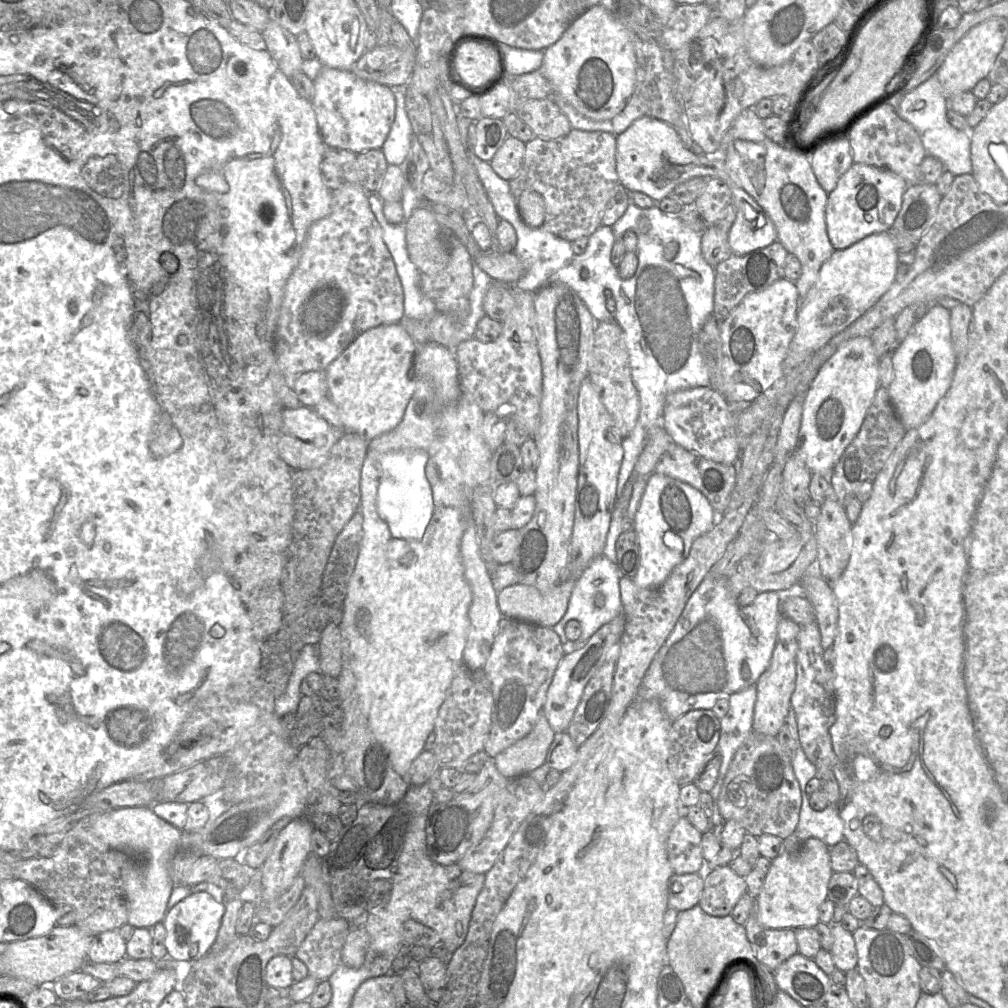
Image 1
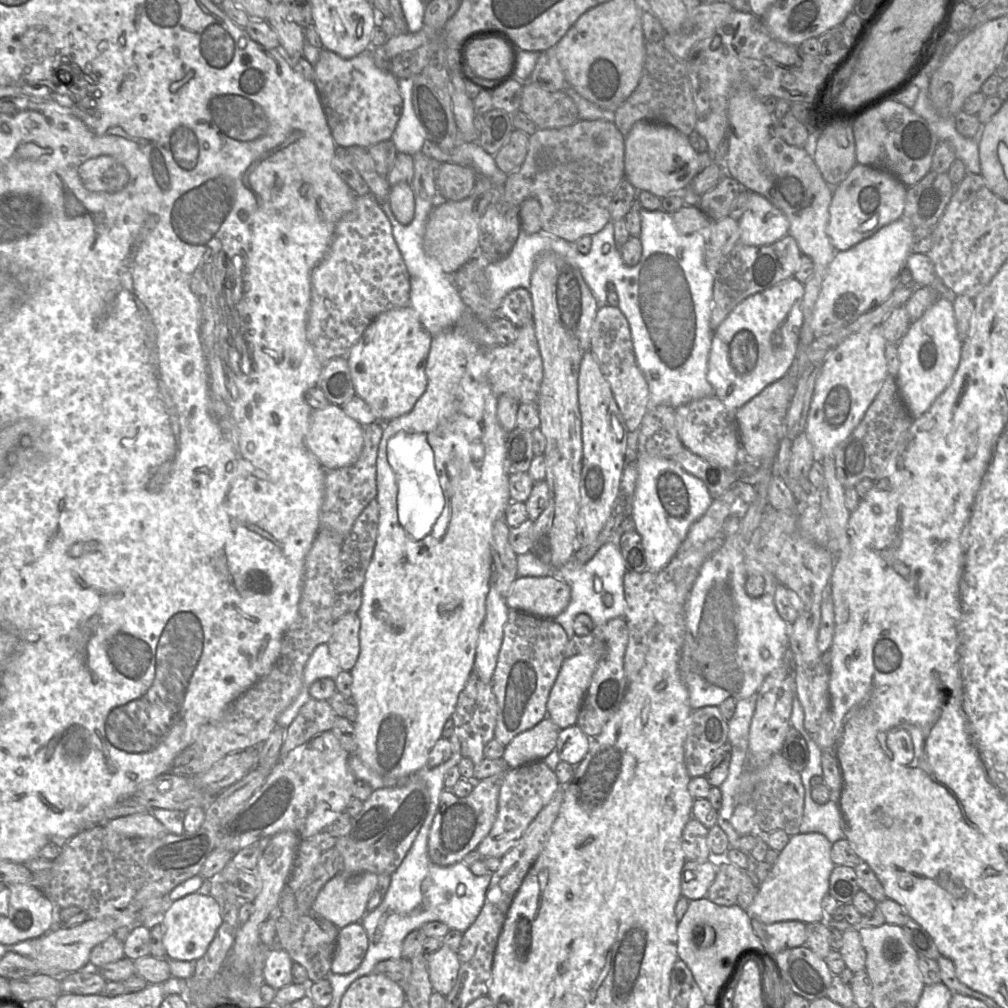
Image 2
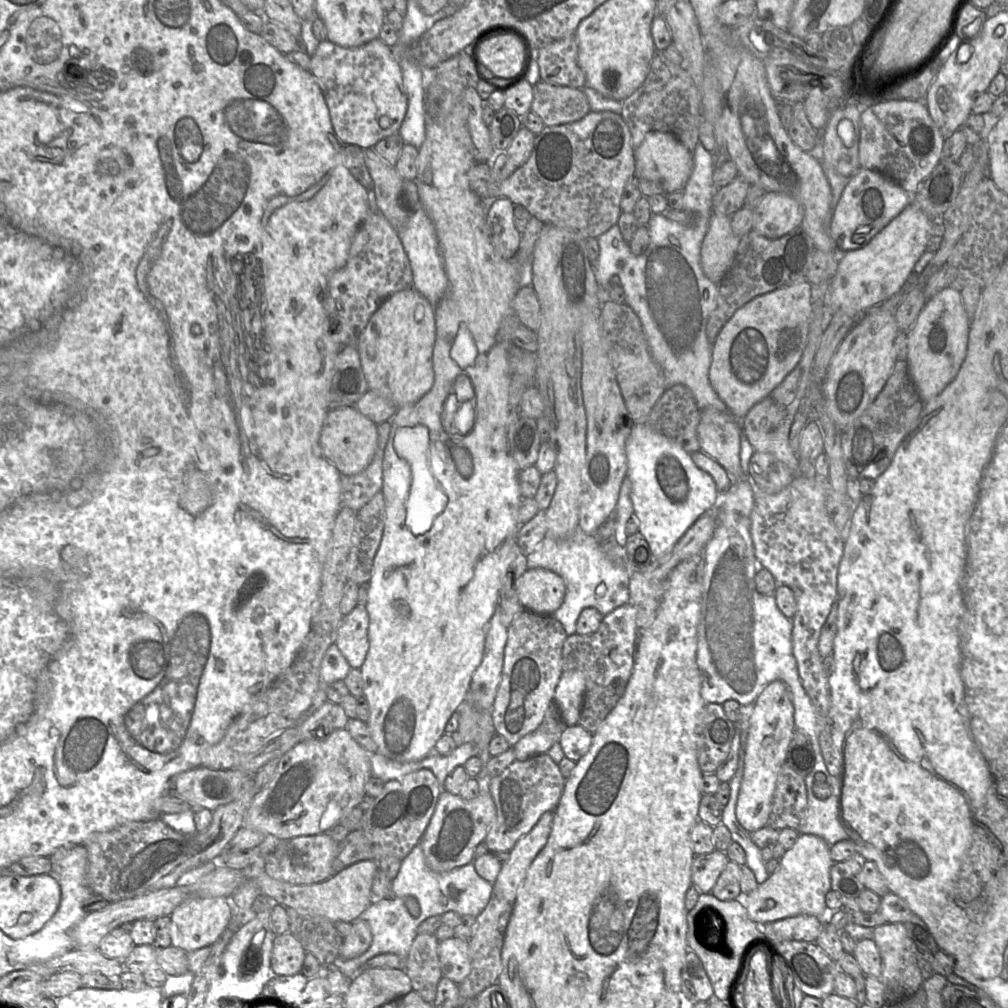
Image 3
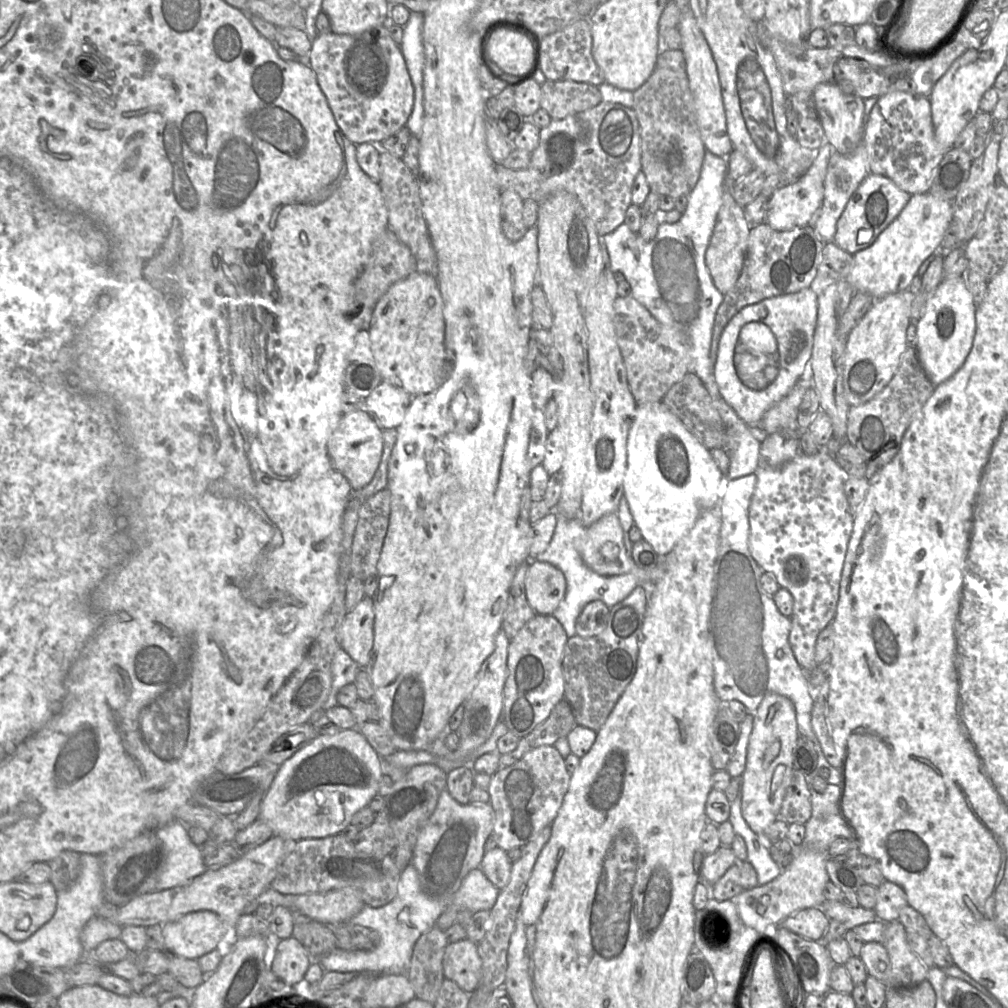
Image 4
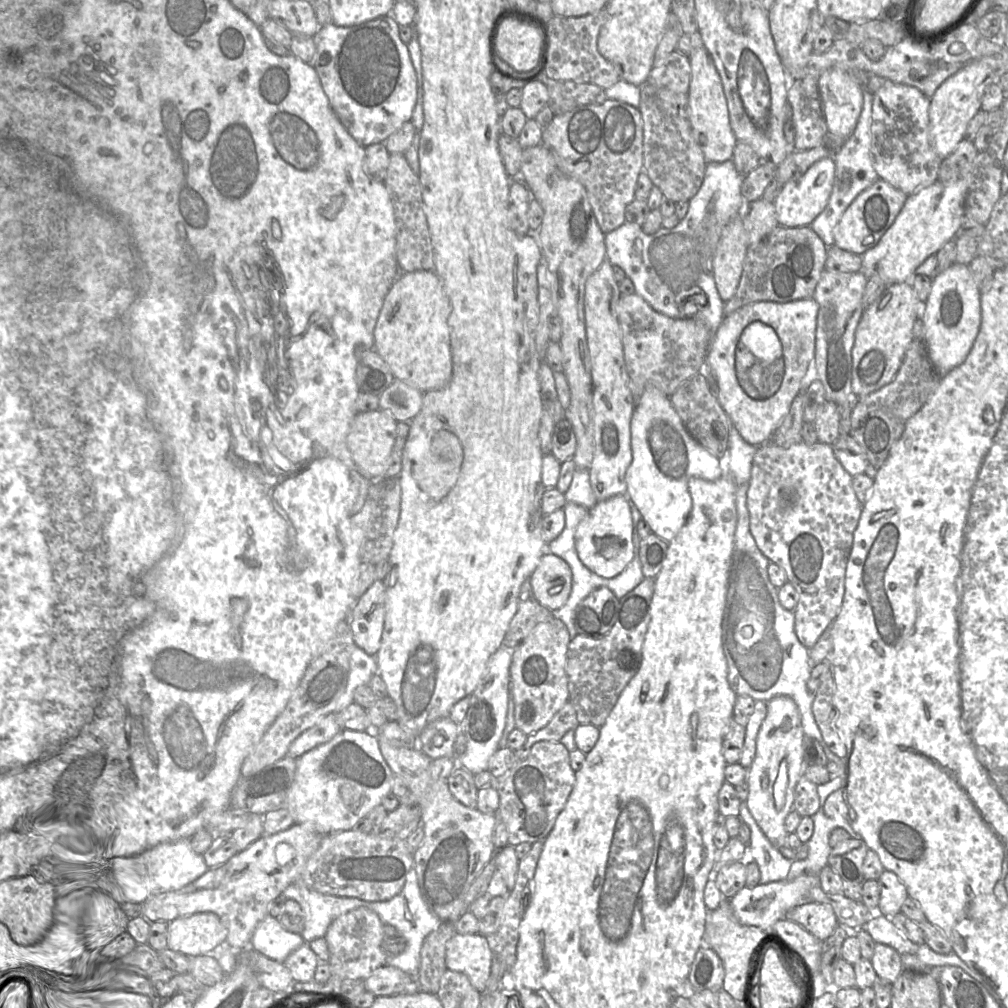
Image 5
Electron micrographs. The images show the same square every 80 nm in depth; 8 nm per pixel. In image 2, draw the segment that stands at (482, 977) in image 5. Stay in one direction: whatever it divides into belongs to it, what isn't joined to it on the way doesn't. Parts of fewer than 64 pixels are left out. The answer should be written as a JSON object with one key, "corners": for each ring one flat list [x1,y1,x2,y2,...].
{"corners":[[442,945,427,955,427,965,433,992,446,996,457,980,460,967,457,952]]}

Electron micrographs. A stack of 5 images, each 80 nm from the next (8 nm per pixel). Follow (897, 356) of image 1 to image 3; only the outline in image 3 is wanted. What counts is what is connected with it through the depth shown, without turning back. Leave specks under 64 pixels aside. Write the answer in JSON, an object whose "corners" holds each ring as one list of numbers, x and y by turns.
{"corners":[[945,287,926,300,916,322,908,331,906,361,910,379,923,404,939,395,956,377,966,357,970,330,960,290]]}

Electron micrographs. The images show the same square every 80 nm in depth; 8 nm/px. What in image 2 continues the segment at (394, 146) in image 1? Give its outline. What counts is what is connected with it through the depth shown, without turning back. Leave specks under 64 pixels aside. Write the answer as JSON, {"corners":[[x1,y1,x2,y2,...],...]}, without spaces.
{"corners":[[404,78,398,81,399,93,402,98,401,115,388,140,393,143,397,153,410,156,419,153,424,144,424,131,412,103,413,83,413,78]]}

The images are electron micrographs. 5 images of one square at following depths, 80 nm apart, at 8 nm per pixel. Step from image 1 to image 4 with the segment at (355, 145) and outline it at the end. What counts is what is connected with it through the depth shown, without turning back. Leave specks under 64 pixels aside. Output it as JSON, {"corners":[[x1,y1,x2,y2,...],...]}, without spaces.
{"corners":[[381,25,360,34,336,34,332,31,318,34,306,58,316,74,335,122,343,135,352,143,381,143,405,127,414,103,414,87,400,46]]}

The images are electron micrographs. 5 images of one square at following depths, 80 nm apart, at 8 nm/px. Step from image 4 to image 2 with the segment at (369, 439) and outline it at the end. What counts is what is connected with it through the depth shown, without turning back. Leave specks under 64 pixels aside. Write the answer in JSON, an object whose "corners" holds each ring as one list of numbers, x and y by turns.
{"corners":[[330,404,313,409,309,419,304,442,306,448,325,469,336,469,353,464,359,457,363,443,363,426,349,417,340,405]]}

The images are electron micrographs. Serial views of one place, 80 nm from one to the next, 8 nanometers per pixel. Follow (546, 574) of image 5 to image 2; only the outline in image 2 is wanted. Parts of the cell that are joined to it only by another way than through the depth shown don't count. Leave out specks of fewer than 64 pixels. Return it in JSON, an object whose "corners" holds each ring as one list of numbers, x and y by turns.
{"corners":[[557,575,517,577,506,597,512,611,555,619,569,605,571,587]]}

